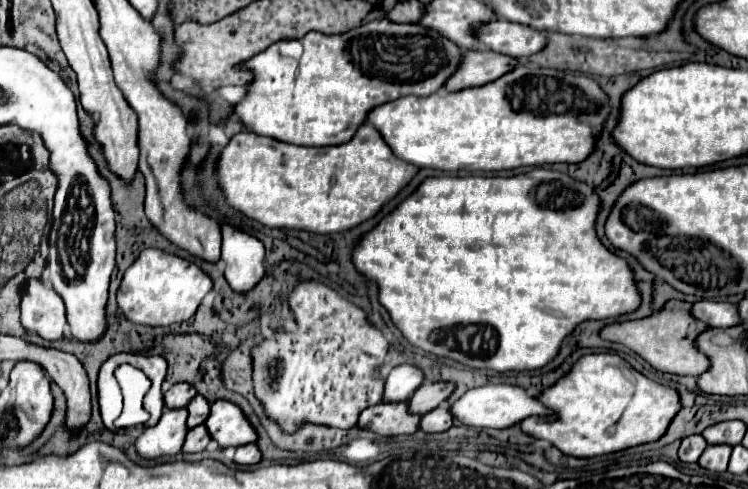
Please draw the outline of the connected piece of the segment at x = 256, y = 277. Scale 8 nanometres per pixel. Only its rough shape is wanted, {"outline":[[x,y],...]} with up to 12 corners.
{"outline":[[222,224],[224,276],[246,294],[266,274],[264,244]]}

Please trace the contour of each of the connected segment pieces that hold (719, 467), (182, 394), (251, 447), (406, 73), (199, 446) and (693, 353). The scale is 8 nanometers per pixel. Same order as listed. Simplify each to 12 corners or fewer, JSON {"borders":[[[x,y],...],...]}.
{"borders":[[[714,444],[704,450],[698,464],[724,472],[732,446]],[[178,382],[164,394],[168,408],[184,408],[194,396],[192,384]],[[256,442],[238,446],[236,464],[258,464],[262,452]],[[376,18],[274,42],[234,114],[296,146],[348,142],[374,106],[434,94],[462,52]],[[204,424],[188,430],[184,452],[200,452],[212,440]],[[690,304],[606,324],[624,344],[660,372],[698,376],[708,358],[692,346],[706,324]]]}

